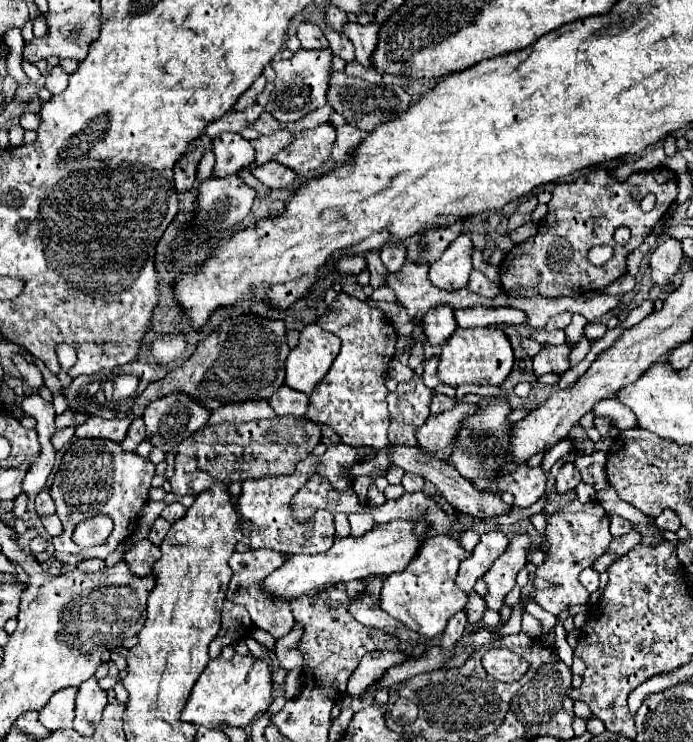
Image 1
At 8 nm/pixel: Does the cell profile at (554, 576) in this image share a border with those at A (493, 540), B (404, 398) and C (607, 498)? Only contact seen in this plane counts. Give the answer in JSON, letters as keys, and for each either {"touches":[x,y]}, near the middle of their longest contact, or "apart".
{"A":"apart","B":"apart","C":{"touches":[602,507]}}

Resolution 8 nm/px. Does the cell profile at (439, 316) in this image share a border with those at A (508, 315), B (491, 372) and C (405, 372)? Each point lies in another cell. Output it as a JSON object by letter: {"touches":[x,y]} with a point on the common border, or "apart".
{"A":{"touches":[454,319]},"B":{"touches":[450,336]},"C":"apart"}

